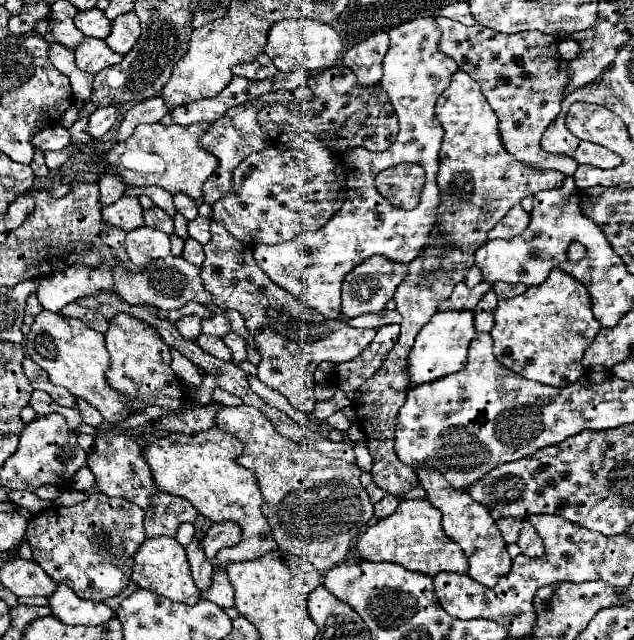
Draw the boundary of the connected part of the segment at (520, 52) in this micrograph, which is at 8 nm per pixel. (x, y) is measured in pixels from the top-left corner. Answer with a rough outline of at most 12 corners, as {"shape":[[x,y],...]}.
{"shape":[[442,16],[440,52],[480,84],[506,150],[540,168],[572,78],[556,38]]}

